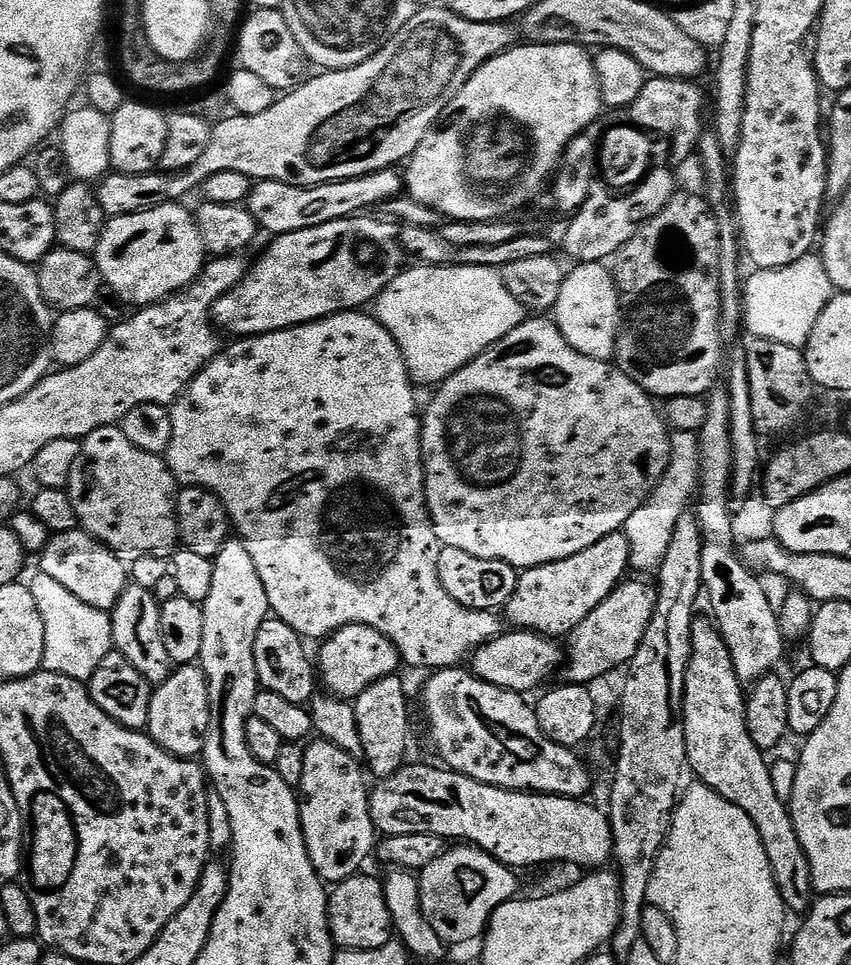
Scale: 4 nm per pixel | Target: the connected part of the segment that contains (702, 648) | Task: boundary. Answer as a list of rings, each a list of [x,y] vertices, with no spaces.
[[[698,618],[692,623],[692,653],[686,670],[686,686],[684,687],[684,729],[686,730],[687,767],[696,775],[699,783],[716,791],[722,798],[732,802],[734,806],[746,812],[746,817],[754,822],[761,835],[762,846],[770,860],[774,882],[782,896],[787,911],[794,914],[807,913],[814,903],[812,871],[810,858],[806,858],[806,850],[802,850],[802,842],[798,842],[798,830],[794,830],[792,813],[789,805],[780,796],[780,790],[774,786],[774,778],[765,753],[754,746],[754,738],[750,738],[750,730],[746,730],[745,685],[741,684],[734,670],[734,662],[730,658],[730,650],[716,628],[708,618]]]

